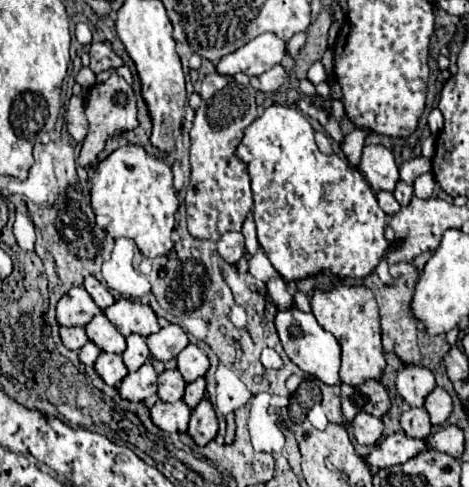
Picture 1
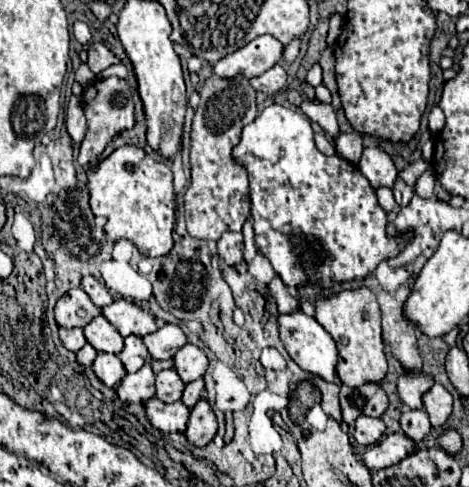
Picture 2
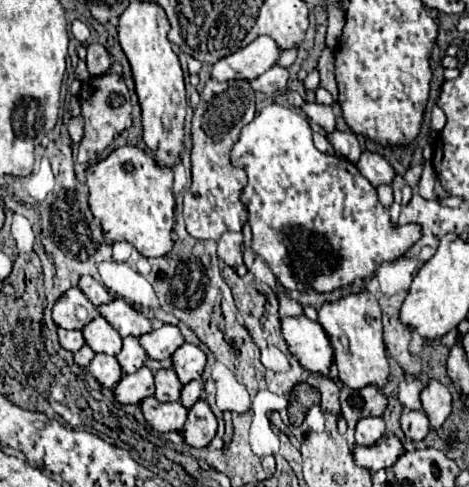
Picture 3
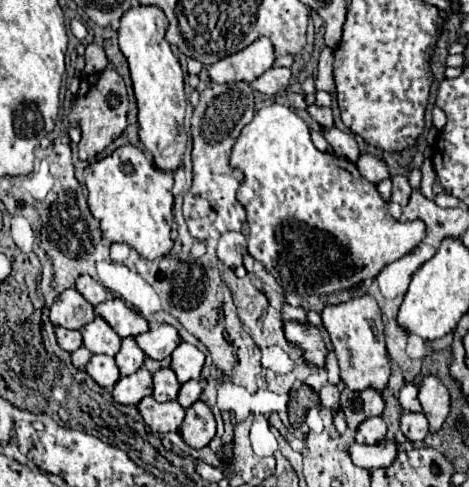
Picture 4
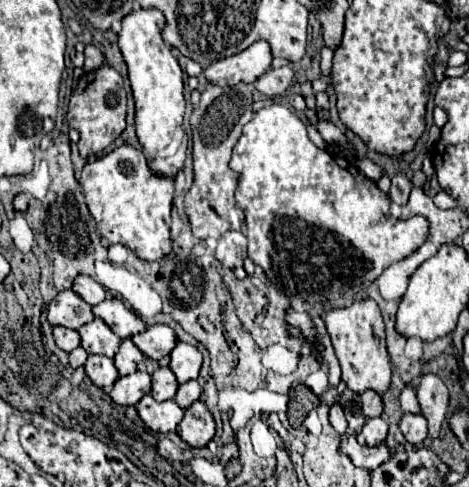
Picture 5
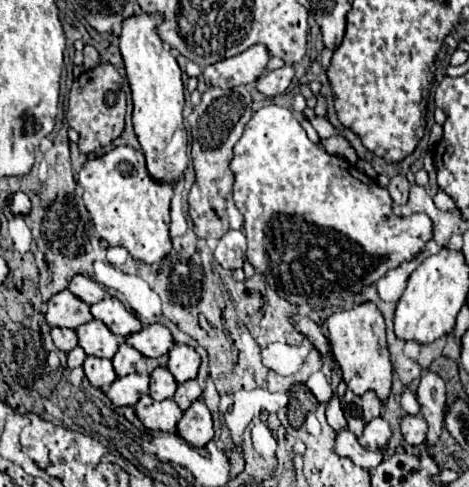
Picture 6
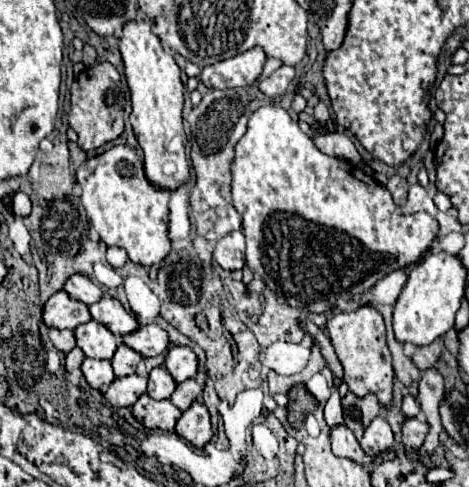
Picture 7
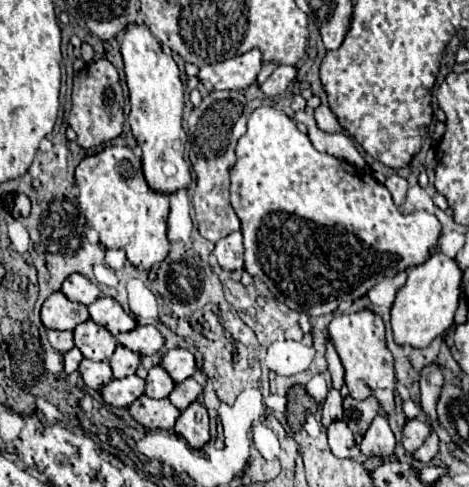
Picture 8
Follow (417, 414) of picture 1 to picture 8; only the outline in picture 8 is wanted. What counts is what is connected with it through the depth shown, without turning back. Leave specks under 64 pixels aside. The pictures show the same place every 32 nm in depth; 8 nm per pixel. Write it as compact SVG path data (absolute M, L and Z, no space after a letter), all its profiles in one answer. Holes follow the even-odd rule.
M418 418L408 420L402 432L402 446L406 448L406 452L416 452L424 444L428 434L430 434L430 428L422 420Z

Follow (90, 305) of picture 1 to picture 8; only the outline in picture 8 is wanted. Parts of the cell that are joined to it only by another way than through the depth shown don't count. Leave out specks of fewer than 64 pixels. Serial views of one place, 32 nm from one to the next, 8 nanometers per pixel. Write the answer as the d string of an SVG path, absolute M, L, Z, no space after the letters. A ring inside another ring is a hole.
M54 292L40 310L42 324L52 330L74 330L78 324L86 322L88 308L78 302L70 302L62 292Z

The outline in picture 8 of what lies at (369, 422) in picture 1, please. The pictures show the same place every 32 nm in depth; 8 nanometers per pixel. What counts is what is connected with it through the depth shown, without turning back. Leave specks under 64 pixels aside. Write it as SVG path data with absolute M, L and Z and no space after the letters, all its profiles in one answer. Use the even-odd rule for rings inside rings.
M382 414L376 416L362 440L362 446L360 446L362 454L366 458L386 458L394 454L394 446L396 446L396 438L388 426L386 416Z

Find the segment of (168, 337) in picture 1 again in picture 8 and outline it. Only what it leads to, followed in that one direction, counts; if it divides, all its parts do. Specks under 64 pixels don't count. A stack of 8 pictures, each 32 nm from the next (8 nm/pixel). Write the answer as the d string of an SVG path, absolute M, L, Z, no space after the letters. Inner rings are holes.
M136 326L130 332L118 334L116 342L120 346L126 346L132 352L148 356L148 354L154 354L154 352L158 352L162 348L164 338L162 338L162 334L154 326Z

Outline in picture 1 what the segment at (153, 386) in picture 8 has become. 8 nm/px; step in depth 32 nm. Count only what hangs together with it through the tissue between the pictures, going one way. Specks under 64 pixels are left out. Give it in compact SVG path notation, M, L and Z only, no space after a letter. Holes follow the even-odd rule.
M164 370L158 374L158 398L162 402L178 402L184 396L186 382L182 380L180 372Z

